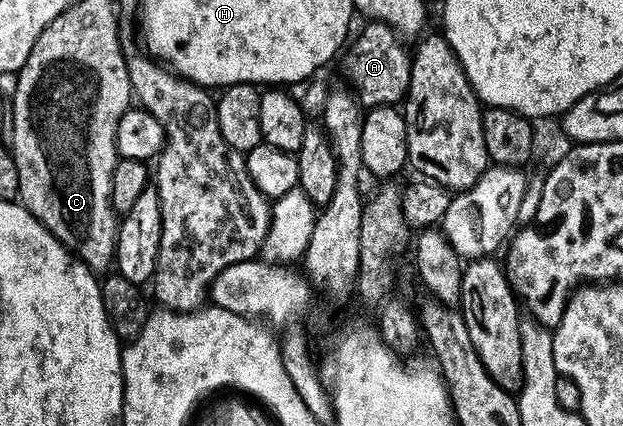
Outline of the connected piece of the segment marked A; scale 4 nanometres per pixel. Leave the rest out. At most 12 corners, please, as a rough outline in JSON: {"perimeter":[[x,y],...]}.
{"perimeter":[[367,20],[345,50],[349,88],[367,110],[397,106],[411,54],[382,21]]}

